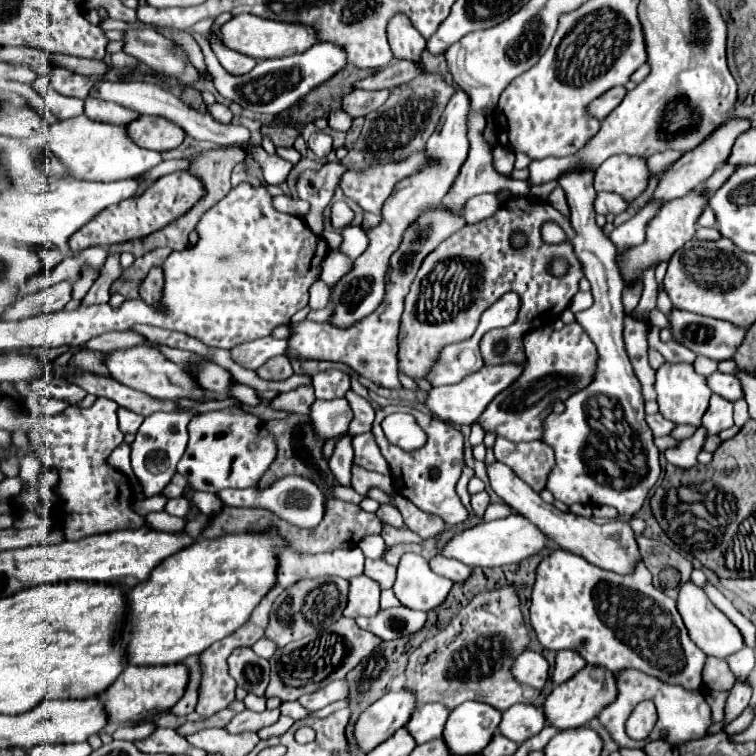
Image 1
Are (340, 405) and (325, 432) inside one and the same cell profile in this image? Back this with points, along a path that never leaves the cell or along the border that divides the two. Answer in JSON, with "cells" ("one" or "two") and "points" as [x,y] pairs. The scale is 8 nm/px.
{"cells":"one","points":[[324,415]]}

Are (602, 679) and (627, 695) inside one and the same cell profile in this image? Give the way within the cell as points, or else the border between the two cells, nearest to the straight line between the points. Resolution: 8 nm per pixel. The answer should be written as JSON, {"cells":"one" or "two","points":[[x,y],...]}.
{"cells":"two","points":[[597,719],[598,714],[606,706],[609,706],[612,702],[615,702],[616,698],[618,697],[617,680],[615,673]]}

